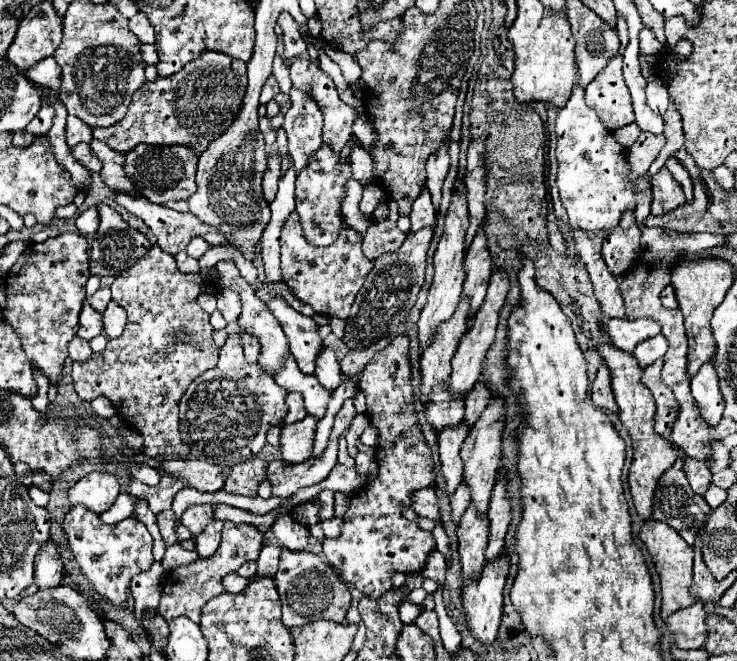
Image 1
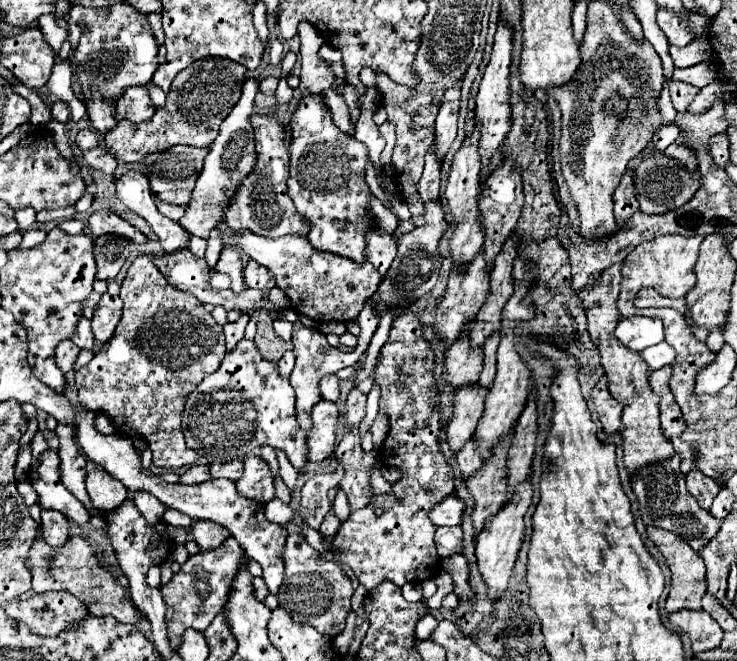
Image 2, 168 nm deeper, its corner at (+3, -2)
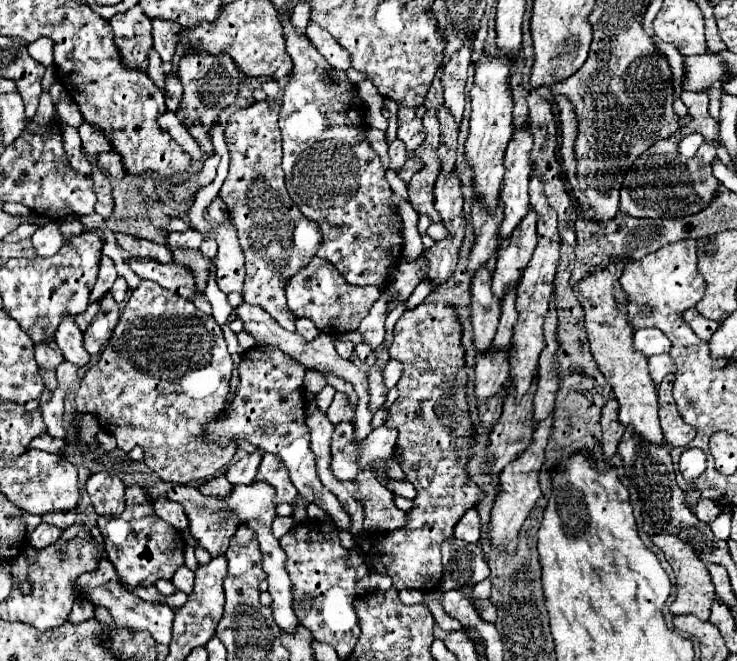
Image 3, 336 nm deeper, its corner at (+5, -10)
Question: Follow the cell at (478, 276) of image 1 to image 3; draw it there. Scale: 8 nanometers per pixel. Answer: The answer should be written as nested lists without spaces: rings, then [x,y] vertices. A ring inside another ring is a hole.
[[[523,124],[505,154],[505,176],[503,176],[503,186],[501,186],[501,194],[499,194],[499,202],[505,204],[505,218],[501,222],[501,230],[499,230],[499,238],[507,238],[511,234],[511,230],[523,220],[523,216],[529,212],[529,176],[531,176],[531,148],[533,148],[533,134],[529,132],[529,124]]]

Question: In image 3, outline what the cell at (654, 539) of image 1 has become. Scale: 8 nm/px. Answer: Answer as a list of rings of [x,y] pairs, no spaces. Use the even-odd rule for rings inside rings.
[[[657,534],[657,536],[651,536],[651,540],[653,540],[653,544],[657,544],[665,552],[665,558],[675,572],[677,598],[671,604],[671,614],[695,614],[699,620],[707,620],[709,614],[711,614],[711,606],[715,602],[715,588],[713,588],[709,572],[705,570],[707,566],[699,560],[695,550],[687,542],[679,540],[677,536]]]

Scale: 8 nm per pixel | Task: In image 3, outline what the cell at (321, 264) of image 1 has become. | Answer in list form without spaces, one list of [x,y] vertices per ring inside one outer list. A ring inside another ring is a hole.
[[[313,258],[309,266],[301,268],[287,284],[287,304],[293,310],[293,314],[299,318],[313,320],[315,326],[329,336],[357,330],[361,320],[369,314],[373,302],[379,298],[379,294],[381,292],[375,286],[361,288],[347,284],[343,276],[339,276],[335,266],[321,258]]]

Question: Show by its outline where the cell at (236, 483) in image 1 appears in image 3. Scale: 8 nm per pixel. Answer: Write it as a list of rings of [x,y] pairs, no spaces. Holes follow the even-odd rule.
[[[263,454],[257,480],[269,482],[277,490],[277,496],[275,496],[277,504],[291,502],[297,496],[295,486],[291,484],[291,478],[287,476],[287,468],[283,468],[283,462],[275,454]]]

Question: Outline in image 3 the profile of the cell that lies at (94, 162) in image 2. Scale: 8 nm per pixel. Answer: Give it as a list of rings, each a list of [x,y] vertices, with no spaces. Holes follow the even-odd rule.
[[[105,152],[97,156],[97,166],[111,178],[123,178],[125,176],[125,168],[121,162],[121,156],[117,152]]]

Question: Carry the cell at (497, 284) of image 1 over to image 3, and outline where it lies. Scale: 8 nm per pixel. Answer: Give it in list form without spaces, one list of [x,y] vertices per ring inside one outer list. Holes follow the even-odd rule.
[[[531,208],[527,216],[515,226],[511,236],[501,242],[497,250],[497,266],[493,274],[493,294],[503,298],[507,286],[517,284],[523,274],[523,268],[533,256],[533,248],[537,244],[535,236],[537,212]]]

